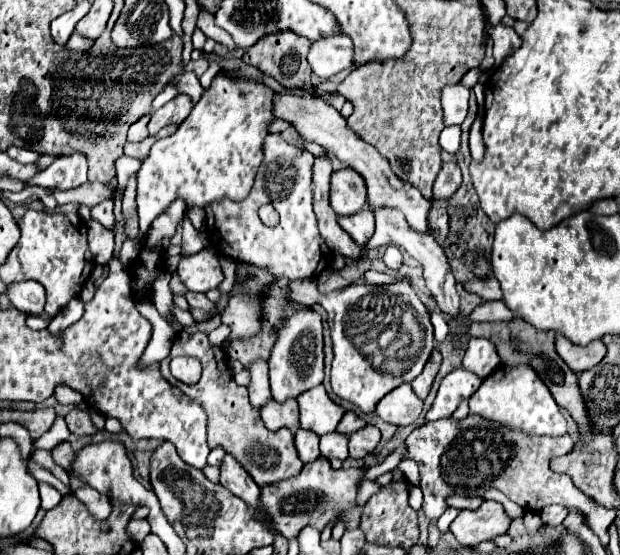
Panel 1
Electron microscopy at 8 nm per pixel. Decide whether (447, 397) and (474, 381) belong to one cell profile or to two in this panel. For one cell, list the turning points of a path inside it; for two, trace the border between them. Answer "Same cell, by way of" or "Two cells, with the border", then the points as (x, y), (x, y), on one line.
Same cell, by way of (465, 384)

